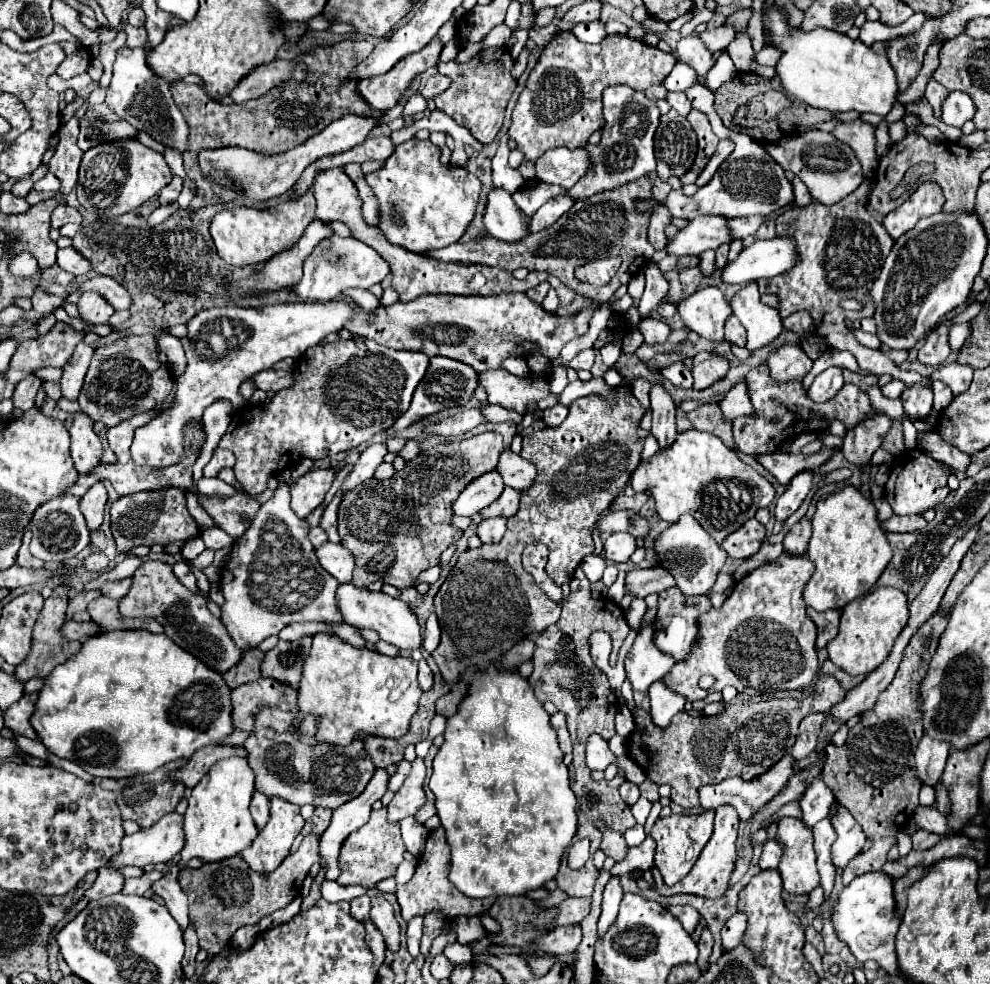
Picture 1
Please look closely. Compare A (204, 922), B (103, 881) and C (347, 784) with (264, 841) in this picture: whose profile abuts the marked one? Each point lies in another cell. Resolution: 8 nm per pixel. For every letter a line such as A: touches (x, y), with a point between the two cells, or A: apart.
A: touches (256, 869)
B: apart
C: touches (286, 800)

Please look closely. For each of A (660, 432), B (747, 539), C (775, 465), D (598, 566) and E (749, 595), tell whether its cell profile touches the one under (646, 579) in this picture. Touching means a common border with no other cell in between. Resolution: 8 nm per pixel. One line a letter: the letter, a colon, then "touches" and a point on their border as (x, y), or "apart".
A: apart
B: apart
C: apart
D: apart
E: apart

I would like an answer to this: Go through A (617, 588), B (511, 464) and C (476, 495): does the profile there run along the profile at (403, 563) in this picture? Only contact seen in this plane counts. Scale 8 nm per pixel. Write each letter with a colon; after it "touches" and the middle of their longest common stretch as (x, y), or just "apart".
A: apart
B: touches (499, 458)
C: touches (468, 485)

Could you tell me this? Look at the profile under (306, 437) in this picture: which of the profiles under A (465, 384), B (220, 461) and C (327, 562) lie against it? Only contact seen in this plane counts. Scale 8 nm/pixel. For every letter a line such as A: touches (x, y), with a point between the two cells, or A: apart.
A: touches (412, 394)
B: touches (230, 452)
C: apart

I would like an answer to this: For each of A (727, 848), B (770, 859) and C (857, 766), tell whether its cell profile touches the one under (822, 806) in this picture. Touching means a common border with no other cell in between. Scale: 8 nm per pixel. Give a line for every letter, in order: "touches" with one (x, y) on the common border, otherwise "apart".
A: apart
B: apart
C: touches (828, 785)

